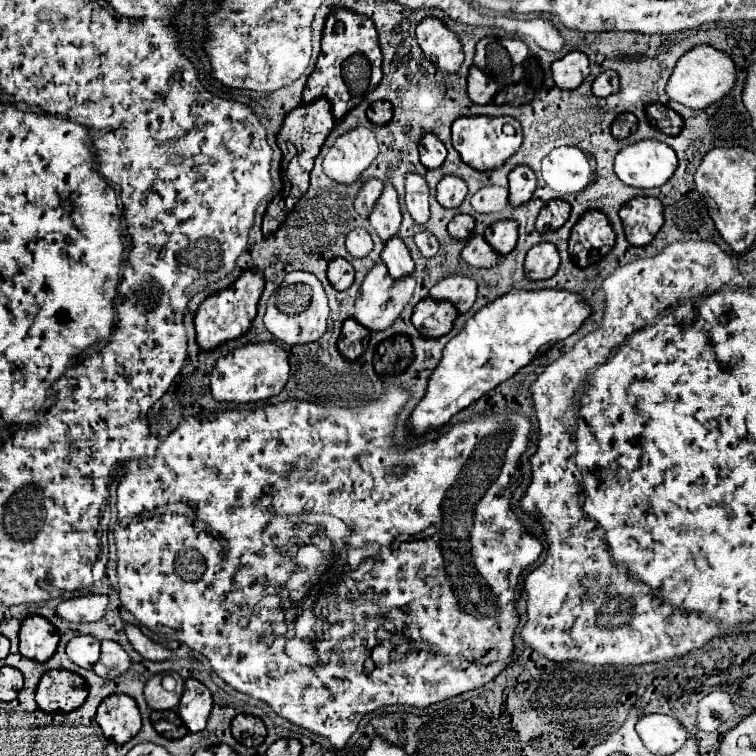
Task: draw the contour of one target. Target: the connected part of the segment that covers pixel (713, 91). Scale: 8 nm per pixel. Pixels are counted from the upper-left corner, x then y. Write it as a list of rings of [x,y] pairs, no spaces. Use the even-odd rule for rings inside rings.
[[[700,44],[678,58],[674,72],[666,84],[666,92],[672,100],[676,100],[688,108],[700,110],[700,108],[714,104],[722,96],[726,96],[732,90],[734,82],[736,82],[736,68],[734,68],[734,62],[730,60],[730,56],[716,50],[714,46]]]

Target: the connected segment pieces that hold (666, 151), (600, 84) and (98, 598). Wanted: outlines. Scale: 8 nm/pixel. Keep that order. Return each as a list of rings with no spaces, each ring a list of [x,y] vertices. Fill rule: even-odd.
[[[640,140],[622,148],[614,158],[616,176],[636,188],[656,188],[668,182],[678,166],[674,150],[660,140]]]
[[[614,70],[602,72],[600,76],[596,76],[596,80],[592,84],[592,92],[596,96],[610,96],[618,90],[620,90],[620,82],[618,82],[618,74]]]
[[[86,594],[60,602],[56,610],[68,622],[96,622],[104,616],[106,606],[108,606],[108,596]]]

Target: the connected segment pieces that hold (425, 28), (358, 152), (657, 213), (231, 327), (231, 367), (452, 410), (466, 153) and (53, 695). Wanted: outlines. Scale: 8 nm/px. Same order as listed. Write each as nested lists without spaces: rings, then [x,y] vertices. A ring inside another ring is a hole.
[[[424,18],[416,26],[416,40],[424,56],[444,72],[458,72],[464,54],[460,38],[438,18]]]
[[[356,126],[342,134],[324,156],[324,174],[336,182],[352,184],[378,156],[378,142],[370,128]]]
[[[632,198],[620,208],[626,240],[632,246],[646,246],[664,224],[664,206],[658,198]]]
[[[246,270],[242,272],[234,284],[230,284],[228,288],[216,292],[214,296],[208,296],[196,312],[194,324],[196,324],[196,334],[198,334],[198,344],[204,350],[212,350],[218,344],[238,338],[244,330],[250,328],[254,316],[256,316],[256,304],[260,300],[260,294],[264,290],[264,278],[258,270]]]
[[[250,342],[220,356],[210,374],[210,388],[216,400],[226,402],[256,402],[278,394],[288,380],[288,354],[276,342]]]
[[[546,288],[546,290],[510,290],[468,318],[466,326],[454,336],[430,378],[426,396],[410,416],[416,434],[446,424],[454,414],[494,390],[500,382],[514,376],[530,364],[542,346],[554,346],[574,334],[590,316],[590,306],[582,296]]]
[[[460,116],[452,124],[452,144],[460,152],[462,160],[476,170],[492,170],[508,160],[512,152],[516,152],[522,144],[522,128],[520,122],[512,116]],[[504,124],[512,124],[516,128],[514,136],[506,136],[502,132]]]
[[[48,670],[36,692],[36,702],[44,712],[72,712],[84,704],[88,688],[82,676],[68,670]]]

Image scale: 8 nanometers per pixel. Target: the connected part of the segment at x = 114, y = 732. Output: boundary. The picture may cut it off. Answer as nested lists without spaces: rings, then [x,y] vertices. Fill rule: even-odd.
[[[110,694],[98,706],[96,722],[100,724],[104,736],[116,744],[124,744],[134,738],[140,728],[140,710],[136,702],[126,694]]]

